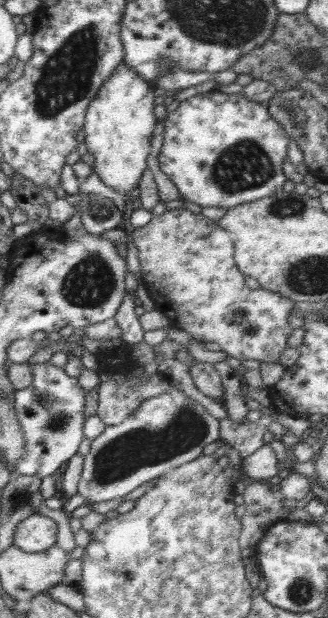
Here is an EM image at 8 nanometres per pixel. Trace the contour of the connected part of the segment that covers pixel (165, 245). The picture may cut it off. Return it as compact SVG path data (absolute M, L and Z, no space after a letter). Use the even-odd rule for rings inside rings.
M177 208L152 216L145 227L135 228L131 238L140 261L140 278L155 304L154 309L171 319L175 328L198 341L218 343L222 351L235 359L279 363L279 356L289 347L287 340L295 329L287 322L291 311L298 313L295 301L263 288L251 289L245 284L242 271L235 265L234 237L230 232L201 213Z

